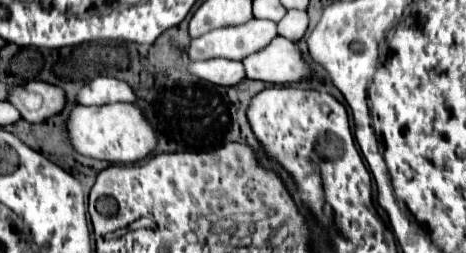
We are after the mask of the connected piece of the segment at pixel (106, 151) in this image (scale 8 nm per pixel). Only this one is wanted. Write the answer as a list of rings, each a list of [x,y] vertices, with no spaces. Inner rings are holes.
[[[113,103],[101,107],[75,105],[63,127],[77,153],[109,163],[133,163],[155,149],[155,133],[151,133],[151,125],[143,121],[143,113],[139,113],[133,103]]]

